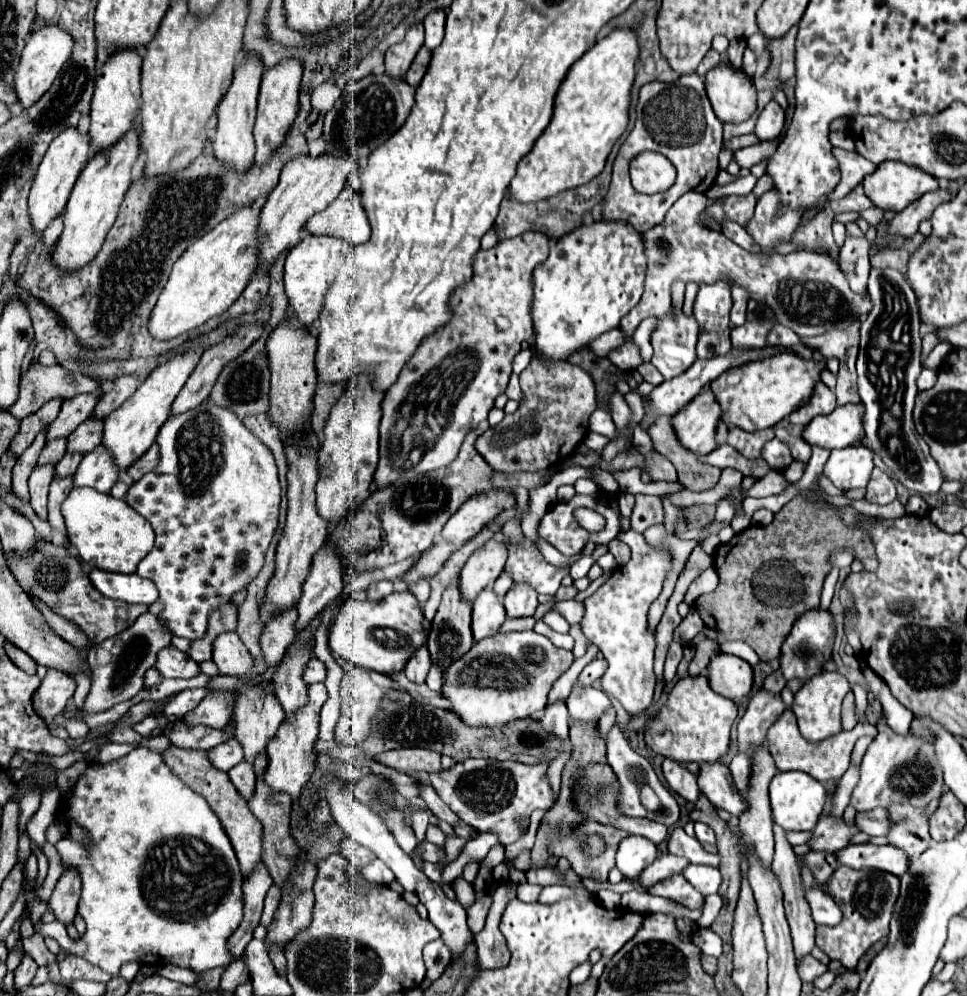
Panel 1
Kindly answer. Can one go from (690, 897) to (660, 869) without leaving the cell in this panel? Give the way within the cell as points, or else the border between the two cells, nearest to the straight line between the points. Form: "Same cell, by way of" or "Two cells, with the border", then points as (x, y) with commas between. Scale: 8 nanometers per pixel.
Two cells, with the border (648, 890), (650, 889), (650, 887), (656, 885), (657, 882), (663, 881), (668, 877), (673, 877), (677, 874), (681, 874)

